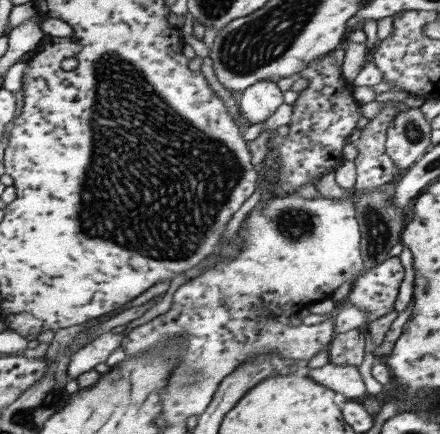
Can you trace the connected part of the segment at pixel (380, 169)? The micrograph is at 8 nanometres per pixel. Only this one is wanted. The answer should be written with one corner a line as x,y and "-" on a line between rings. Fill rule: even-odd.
383,101
375,118
369,119
360,130
359,138
355,141
357,157
352,160
355,164
352,193
377,191
391,182
391,176
396,171
391,159
385,154
384,142
385,130
398,112
395,107
397,104
399,101

